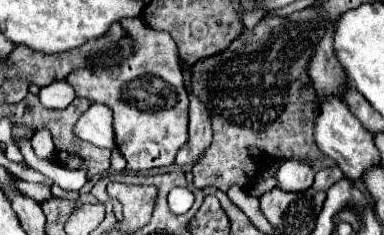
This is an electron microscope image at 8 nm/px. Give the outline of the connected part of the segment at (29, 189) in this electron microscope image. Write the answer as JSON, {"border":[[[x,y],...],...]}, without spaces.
{"border":[[[17,179],[17,189],[21,189],[25,195],[35,199],[37,203],[43,203],[45,199],[51,197],[51,187],[47,183],[25,183]]]}

